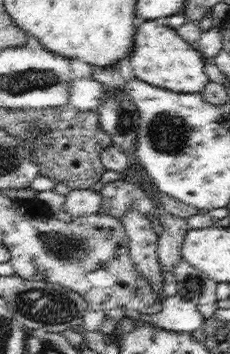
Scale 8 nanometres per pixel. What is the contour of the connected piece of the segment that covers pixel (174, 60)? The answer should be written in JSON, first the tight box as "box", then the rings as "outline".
{"box":[130,21,210,94],"outline":[[[148,21],[138,28],[133,56],[130,57],[135,74],[152,85],[161,86],[177,93],[202,94],[209,88],[210,77],[206,73],[208,59],[201,49],[194,49],[178,29],[161,21]]]}

